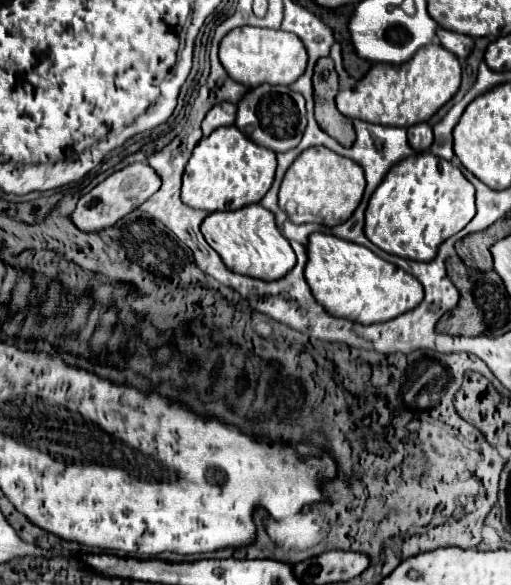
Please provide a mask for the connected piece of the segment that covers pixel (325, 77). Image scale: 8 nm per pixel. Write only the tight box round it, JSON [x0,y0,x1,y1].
[314,57,356,147]

